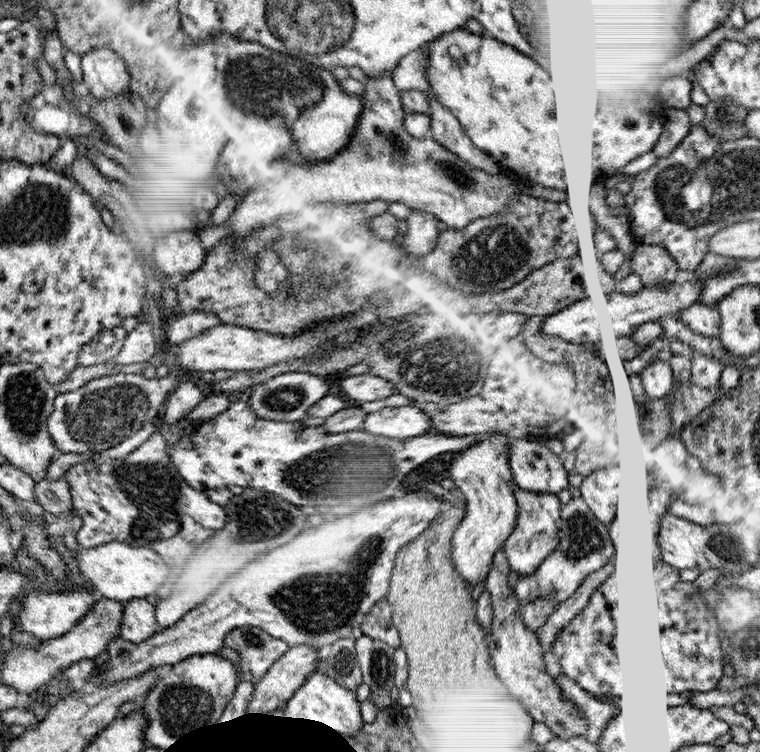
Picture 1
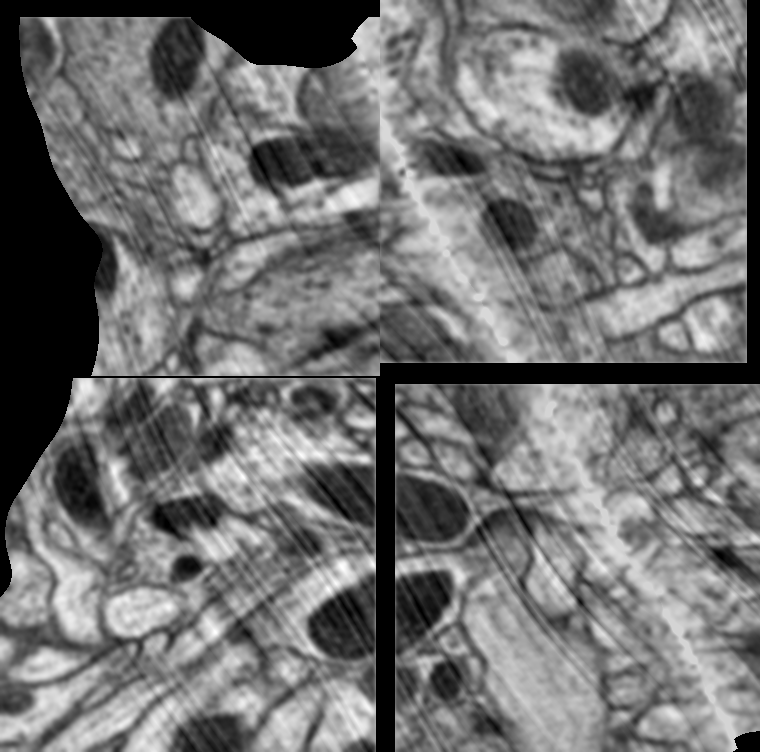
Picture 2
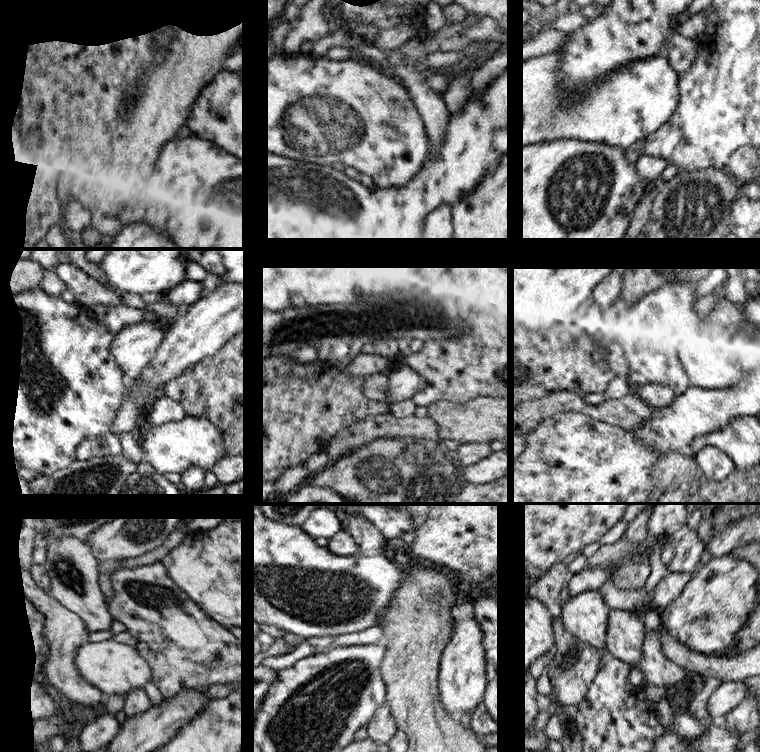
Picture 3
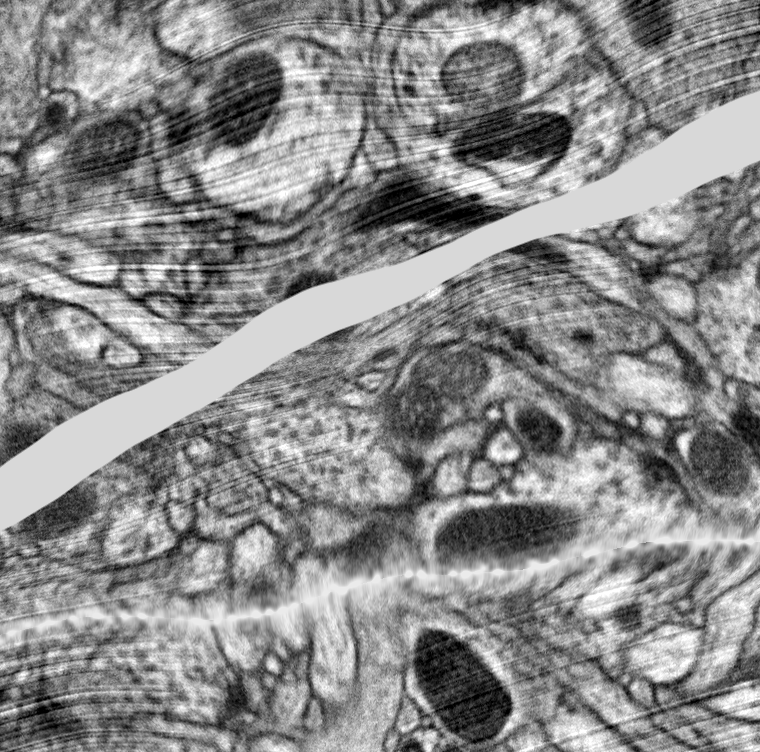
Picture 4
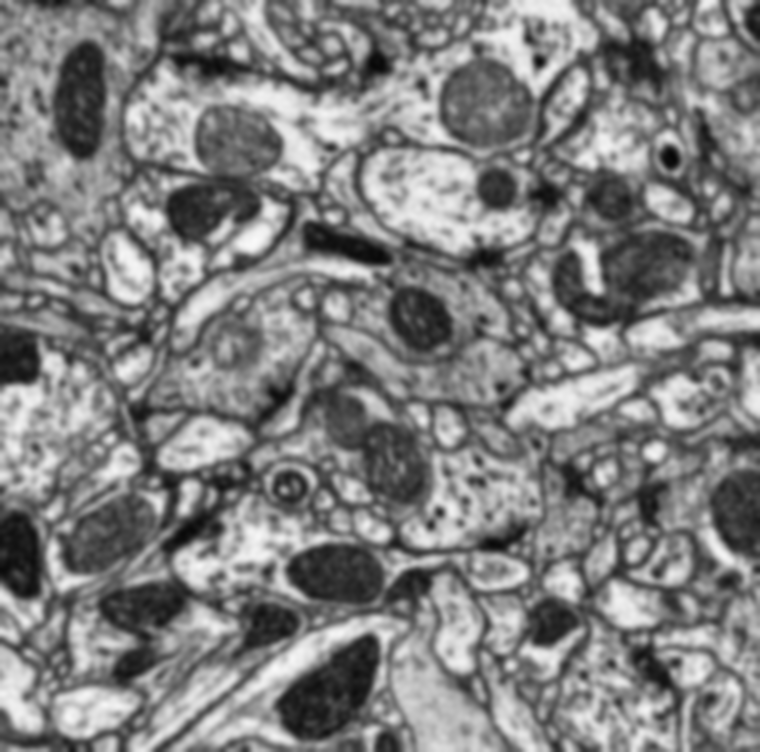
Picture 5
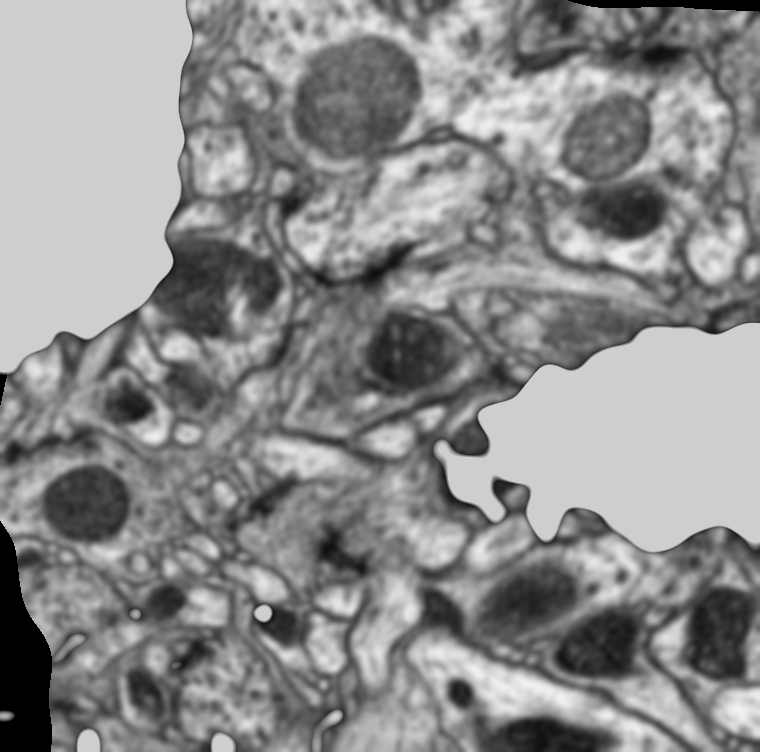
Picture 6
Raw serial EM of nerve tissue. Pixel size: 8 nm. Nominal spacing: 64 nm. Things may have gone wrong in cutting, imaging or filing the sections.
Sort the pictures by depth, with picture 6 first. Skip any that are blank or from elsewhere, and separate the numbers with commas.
6, 1, 5, 2, 4, 3

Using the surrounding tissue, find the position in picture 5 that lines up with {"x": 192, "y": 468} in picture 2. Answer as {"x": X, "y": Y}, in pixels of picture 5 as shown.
{"x": 152, "y": 554}

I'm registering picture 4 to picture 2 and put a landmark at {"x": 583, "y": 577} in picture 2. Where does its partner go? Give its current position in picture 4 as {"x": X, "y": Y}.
{"x": 304, "y": 643}

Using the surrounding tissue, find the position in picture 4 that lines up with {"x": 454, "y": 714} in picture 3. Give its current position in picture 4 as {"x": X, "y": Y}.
{"x": 342, "y": 715}

